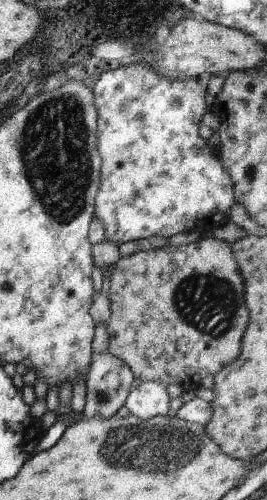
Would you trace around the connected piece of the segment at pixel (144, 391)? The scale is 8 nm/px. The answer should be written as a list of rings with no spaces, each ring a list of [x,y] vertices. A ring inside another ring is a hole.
[[[141,381],[129,391],[124,405],[131,414],[143,420],[165,416],[170,400],[166,387],[161,381]]]

